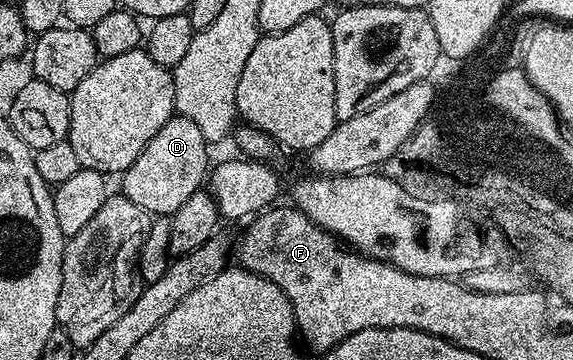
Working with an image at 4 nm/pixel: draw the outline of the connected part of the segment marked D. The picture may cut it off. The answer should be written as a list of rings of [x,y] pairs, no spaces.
[[[174,113],[172,118],[147,140],[147,148],[135,156],[135,164],[120,175],[120,193],[125,195],[131,204],[139,204],[151,216],[172,216],[196,190],[202,189],[211,170],[209,164],[210,143],[205,141],[203,132],[187,116]]]

